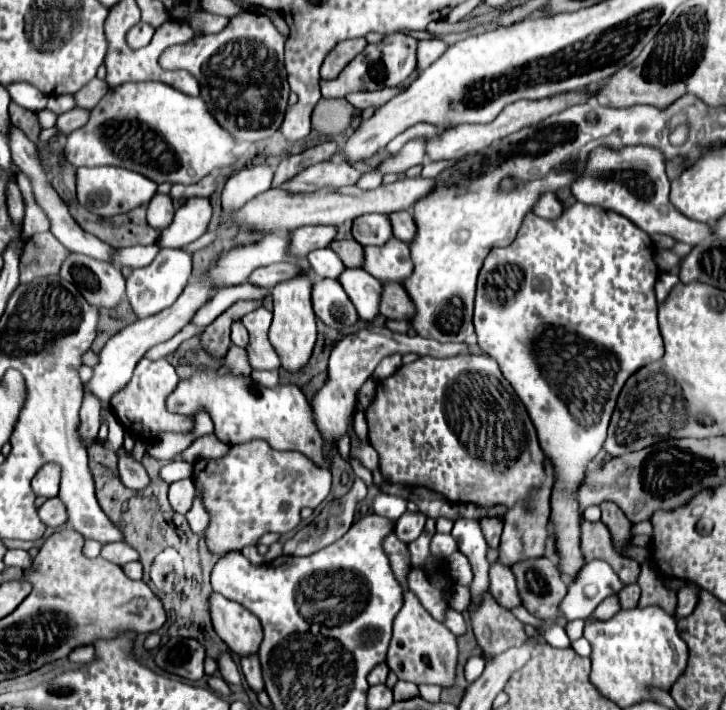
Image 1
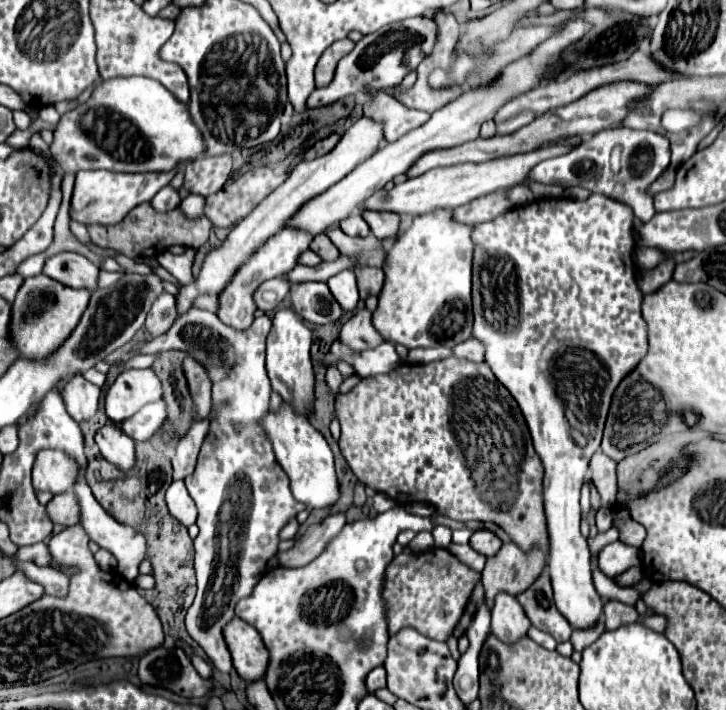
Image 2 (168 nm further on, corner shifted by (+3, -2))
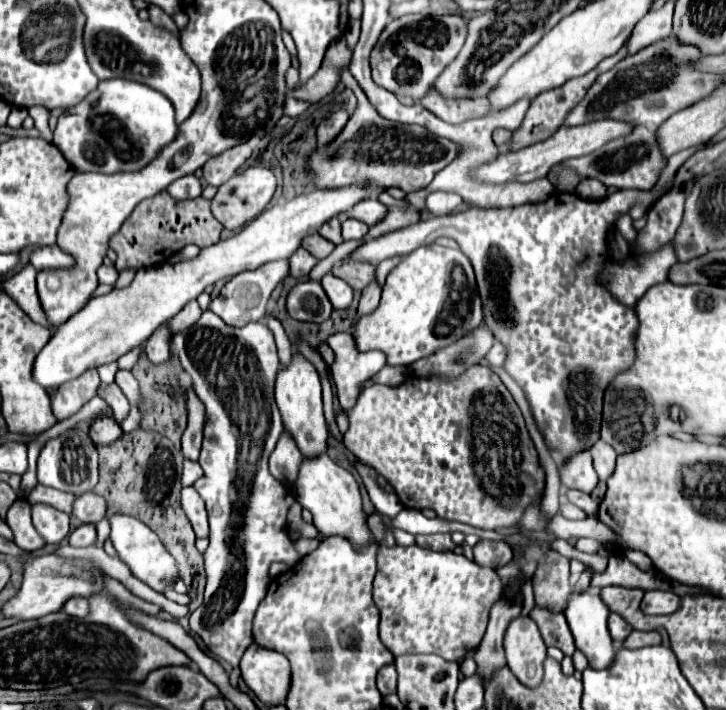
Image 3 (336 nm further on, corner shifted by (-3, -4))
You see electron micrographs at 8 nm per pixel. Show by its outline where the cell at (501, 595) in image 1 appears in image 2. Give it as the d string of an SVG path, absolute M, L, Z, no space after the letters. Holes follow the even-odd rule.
M500 592L492 606L492 630L504 642L514 642L524 636L530 628L530 620L524 614L524 608L518 604L516 596Z

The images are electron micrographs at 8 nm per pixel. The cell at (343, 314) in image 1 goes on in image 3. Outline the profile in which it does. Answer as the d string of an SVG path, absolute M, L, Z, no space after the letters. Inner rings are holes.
M298 282L286 296L286 310L294 320L324 322L332 314L332 304L320 282Z

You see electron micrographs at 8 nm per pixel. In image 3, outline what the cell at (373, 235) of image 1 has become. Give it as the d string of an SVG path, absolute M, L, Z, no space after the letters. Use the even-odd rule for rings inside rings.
M344 220L342 222L342 234L344 234L344 240L360 240L362 236L366 236L368 232L368 224L360 222L360 220Z

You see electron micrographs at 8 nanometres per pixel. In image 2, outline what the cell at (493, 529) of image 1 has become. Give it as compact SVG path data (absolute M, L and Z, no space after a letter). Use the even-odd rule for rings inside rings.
M476 530L476 532L472 534L472 538L470 538L470 546L472 546L476 552L484 554L484 556L494 556L494 554L500 550L502 540L500 540L496 534L488 532L488 530Z

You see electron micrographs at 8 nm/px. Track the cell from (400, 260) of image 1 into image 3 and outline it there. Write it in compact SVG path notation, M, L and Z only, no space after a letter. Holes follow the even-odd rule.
M330 218L330 222L324 222L324 226L320 226L318 234L320 234L320 236L324 236L326 240L330 240L332 244L342 244L342 236L340 236L340 222L338 222L338 218Z

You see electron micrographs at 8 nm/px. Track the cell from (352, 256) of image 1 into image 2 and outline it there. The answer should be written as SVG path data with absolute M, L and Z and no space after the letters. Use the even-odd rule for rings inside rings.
M318 234L318 236L312 240L310 250L318 252L318 256L320 256L322 260L326 260L326 262L334 262L334 260L338 260L338 256L340 256L338 248L332 244L332 240L330 240L326 234Z

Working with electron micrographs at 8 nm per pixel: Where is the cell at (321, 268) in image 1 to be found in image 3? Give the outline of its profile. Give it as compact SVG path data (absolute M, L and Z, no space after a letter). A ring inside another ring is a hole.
M304 248L296 250L296 254L292 254L292 256L288 258L290 276L292 276L292 278L306 278L308 272L314 268L316 262L318 262L318 260L316 260L312 254L308 254Z

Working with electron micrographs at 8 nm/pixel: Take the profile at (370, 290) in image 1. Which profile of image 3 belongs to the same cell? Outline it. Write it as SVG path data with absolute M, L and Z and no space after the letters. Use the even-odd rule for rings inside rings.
M328 272L328 274L322 276L320 284L328 292L328 300L332 302L334 308L348 308L350 306L350 302L352 302L352 288L344 280L340 280L340 278L336 278L336 276L332 276Z

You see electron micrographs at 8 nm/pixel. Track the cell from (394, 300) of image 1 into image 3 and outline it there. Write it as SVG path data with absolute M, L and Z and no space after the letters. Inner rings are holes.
M340 262L336 266L332 266L330 270L334 276L342 278L348 286L352 286L352 290L362 290L366 284L370 284L374 280L374 272L376 266L368 264L368 262Z

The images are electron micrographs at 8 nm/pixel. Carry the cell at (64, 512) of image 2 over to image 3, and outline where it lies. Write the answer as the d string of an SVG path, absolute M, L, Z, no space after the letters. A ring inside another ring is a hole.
M94 492L82 494L82 496L78 496L76 502L74 502L74 512L72 512L72 516L80 518L82 522L96 524L100 518L106 516L106 502L104 502L104 498L100 498L100 496L94 494Z

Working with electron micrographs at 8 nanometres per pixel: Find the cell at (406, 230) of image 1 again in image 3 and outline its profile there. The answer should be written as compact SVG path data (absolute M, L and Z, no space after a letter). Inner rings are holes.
M366 198L364 202L360 202L352 210L348 210L348 214L340 214L340 216L342 218L356 218L356 220L372 226L386 216L386 206L380 204L376 198Z

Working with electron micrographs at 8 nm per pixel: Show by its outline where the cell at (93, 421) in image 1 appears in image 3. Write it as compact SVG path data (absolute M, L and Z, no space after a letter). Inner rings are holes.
M96 368L86 370L80 378L72 378L72 382L64 382L64 386L60 386L58 392L56 392L56 396L52 396L52 400L50 400L52 414L58 420L70 418L92 396L96 396L98 386L100 386L100 378L98 378Z

